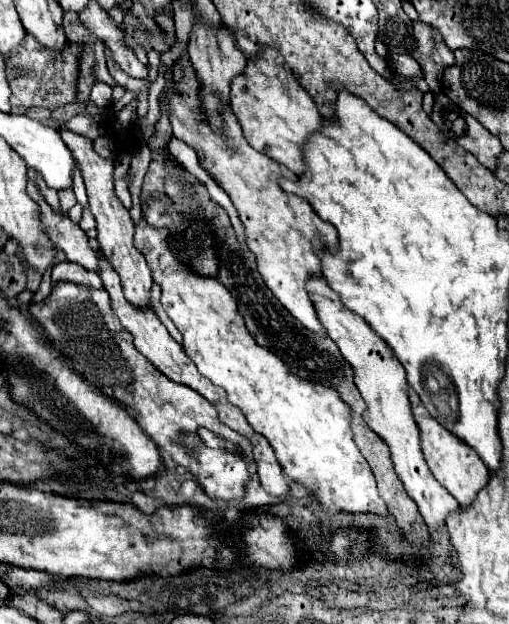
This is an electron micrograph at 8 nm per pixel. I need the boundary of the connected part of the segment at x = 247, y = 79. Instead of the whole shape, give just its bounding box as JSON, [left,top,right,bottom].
[229,45,321,175]

